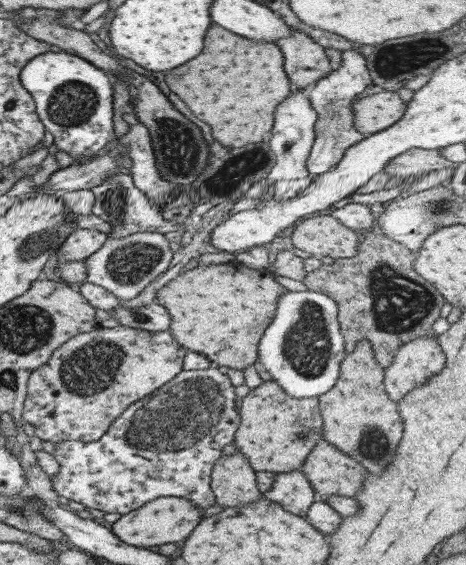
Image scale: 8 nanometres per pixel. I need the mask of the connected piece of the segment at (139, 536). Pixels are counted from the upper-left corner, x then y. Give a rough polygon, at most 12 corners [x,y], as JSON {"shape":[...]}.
{"shape":[[161,496],[121,515],[110,532],[132,547],[179,542],[199,508]]}

